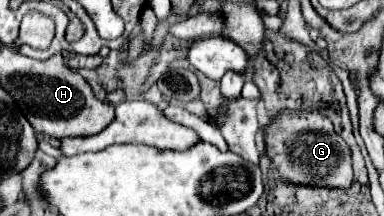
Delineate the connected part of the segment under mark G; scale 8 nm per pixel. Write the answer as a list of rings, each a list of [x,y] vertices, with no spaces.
[[[283,113],[283,117],[275,117],[271,125],[261,129],[265,141],[265,153],[269,155],[273,167],[279,171],[281,181],[295,181],[295,185],[309,187],[329,187],[329,189],[349,189],[353,183],[353,165],[351,165],[351,149],[335,133],[331,119],[321,113]]]

